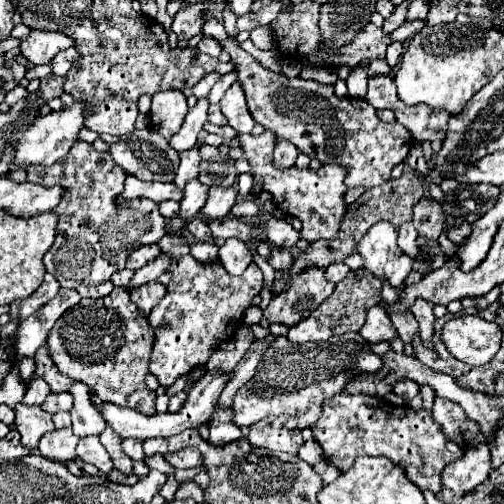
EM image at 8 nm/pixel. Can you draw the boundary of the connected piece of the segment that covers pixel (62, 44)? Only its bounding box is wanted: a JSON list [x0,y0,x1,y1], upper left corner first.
[20,30,74,64]

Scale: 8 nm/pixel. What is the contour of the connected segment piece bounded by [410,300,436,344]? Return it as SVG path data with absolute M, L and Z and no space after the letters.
M416 300L410 306L410 312L416 316L418 320L418 332L422 336L422 340L426 340L426 344L430 344L430 336L432 336L432 324L434 324L434 312L432 312L432 304L426 300Z

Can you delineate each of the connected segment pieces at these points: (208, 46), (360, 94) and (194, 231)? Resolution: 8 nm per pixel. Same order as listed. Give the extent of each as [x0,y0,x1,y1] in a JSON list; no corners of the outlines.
[[198,38,224,58],[346,62,370,98],[186,218,212,242]]

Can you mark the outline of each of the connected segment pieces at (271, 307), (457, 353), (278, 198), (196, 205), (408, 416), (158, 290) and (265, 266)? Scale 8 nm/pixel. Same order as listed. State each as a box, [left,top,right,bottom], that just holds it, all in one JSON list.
[[264,268,334,326],[442,315,500,366],[238,132,346,242],[168,180,208,232],[314,394,462,492],[130,282,166,316],[253,250,275,288]]

